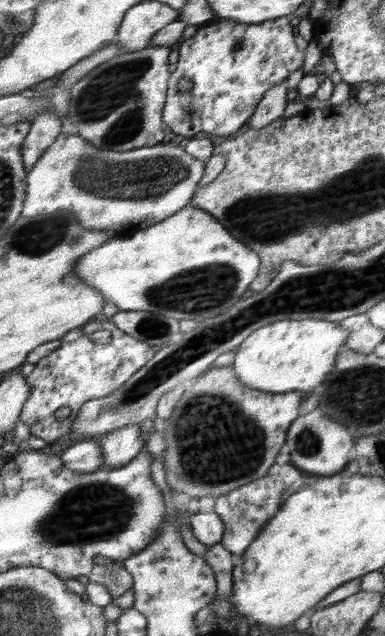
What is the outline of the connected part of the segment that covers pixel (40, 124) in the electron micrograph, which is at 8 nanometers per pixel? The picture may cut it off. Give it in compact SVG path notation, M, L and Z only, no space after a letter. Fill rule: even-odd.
M46 111L33 119L33 130L25 142L25 165L29 172L58 140L64 128L64 120L56 111Z

